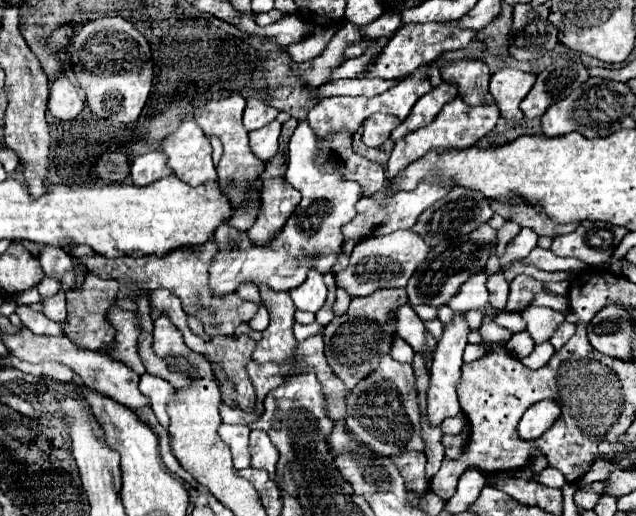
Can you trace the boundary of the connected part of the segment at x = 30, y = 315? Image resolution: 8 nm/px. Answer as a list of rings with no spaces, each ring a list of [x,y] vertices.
[[[18,306],[18,308],[16,308],[16,314],[20,316],[22,324],[24,324],[26,328],[30,328],[32,332],[36,332],[36,334],[50,334],[50,336],[64,334],[60,322],[52,322],[52,320],[48,320],[42,312],[36,312],[36,310],[28,308],[28,306]]]

